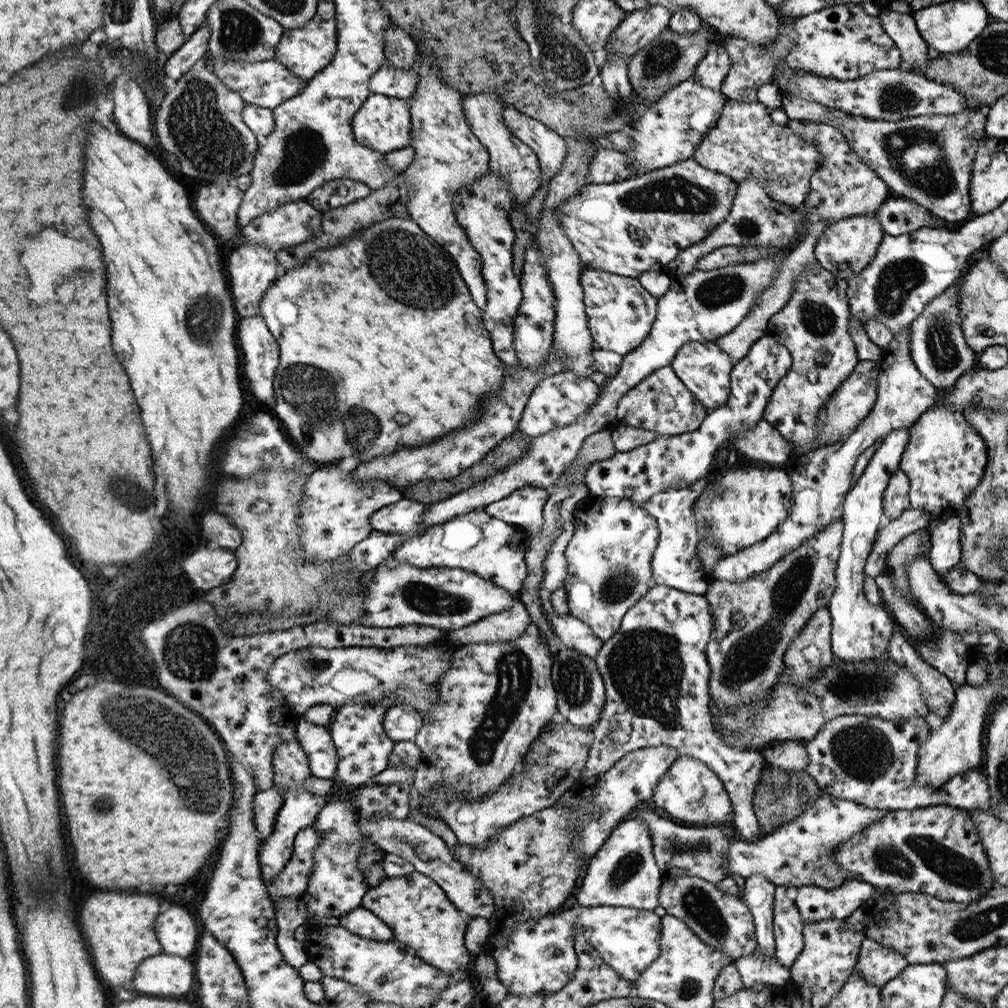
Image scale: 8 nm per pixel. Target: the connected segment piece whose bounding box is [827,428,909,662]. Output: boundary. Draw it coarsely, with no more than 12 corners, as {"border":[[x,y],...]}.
{"border":[[909,428],[884,437],[845,498],[832,647],[880,662],[896,621],[865,597],[865,562]]}

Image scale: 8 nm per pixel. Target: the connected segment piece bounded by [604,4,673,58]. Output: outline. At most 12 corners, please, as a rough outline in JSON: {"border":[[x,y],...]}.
{"border":[[658,4],[626,13],[604,48],[631,58],[667,28]]}

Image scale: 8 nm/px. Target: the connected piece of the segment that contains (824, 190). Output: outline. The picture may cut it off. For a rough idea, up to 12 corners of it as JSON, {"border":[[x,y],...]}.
{"border":[[789,120],[821,158],[810,222],[875,212],[888,185],[834,125]]}

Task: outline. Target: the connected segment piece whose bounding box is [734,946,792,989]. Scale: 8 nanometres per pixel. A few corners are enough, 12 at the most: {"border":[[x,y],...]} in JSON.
{"border":[[759,946],[734,963],[743,989],[758,983],[780,989],[790,969]]}

